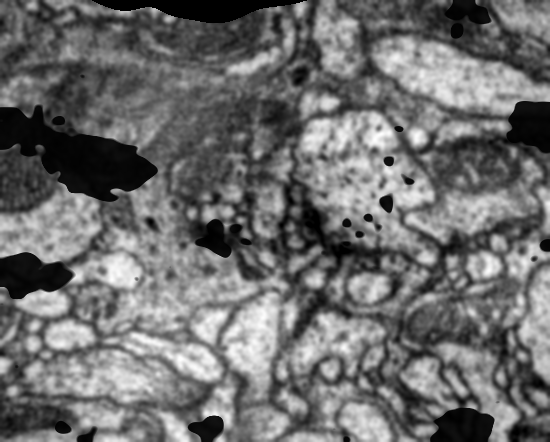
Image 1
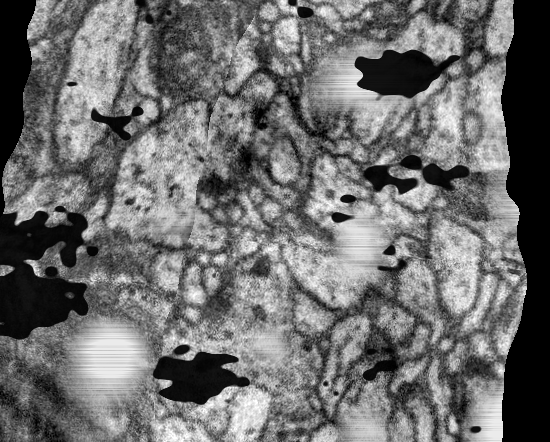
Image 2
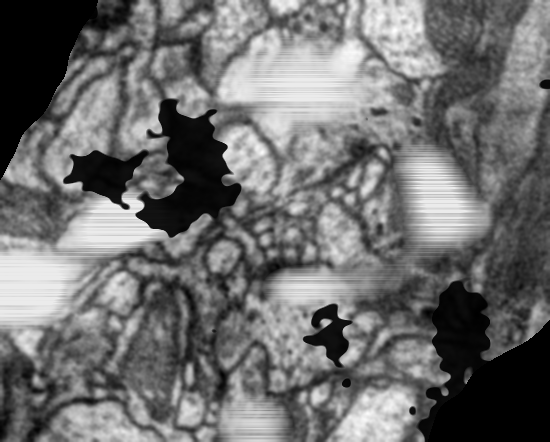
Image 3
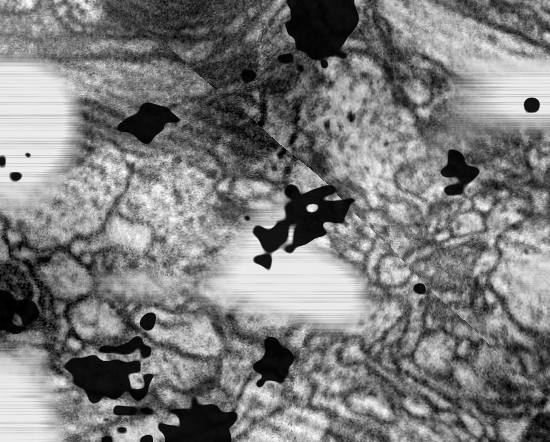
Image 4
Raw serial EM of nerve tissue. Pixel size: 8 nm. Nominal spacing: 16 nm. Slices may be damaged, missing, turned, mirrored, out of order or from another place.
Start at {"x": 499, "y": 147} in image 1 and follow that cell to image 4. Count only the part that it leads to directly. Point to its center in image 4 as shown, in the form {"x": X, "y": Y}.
{"x": 478, "y": 142}

